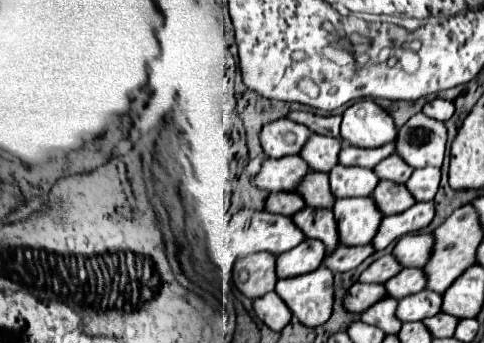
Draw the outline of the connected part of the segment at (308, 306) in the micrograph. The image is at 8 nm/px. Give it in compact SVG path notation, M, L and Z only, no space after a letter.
M317 268L315 272L297 278L279 280L275 292L301 324L325 324L333 306L333 272L327 268Z

